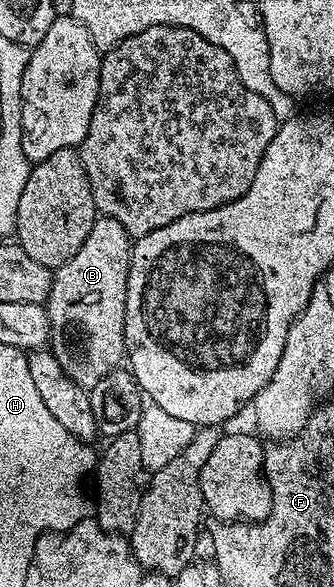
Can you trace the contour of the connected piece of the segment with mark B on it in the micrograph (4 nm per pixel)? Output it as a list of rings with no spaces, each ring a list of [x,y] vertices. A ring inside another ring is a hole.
[[[100,215],[82,249],[55,268],[46,300],[50,350],[64,372],[79,387],[91,389],[125,362],[126,281],[134,239],[118,221]]]

